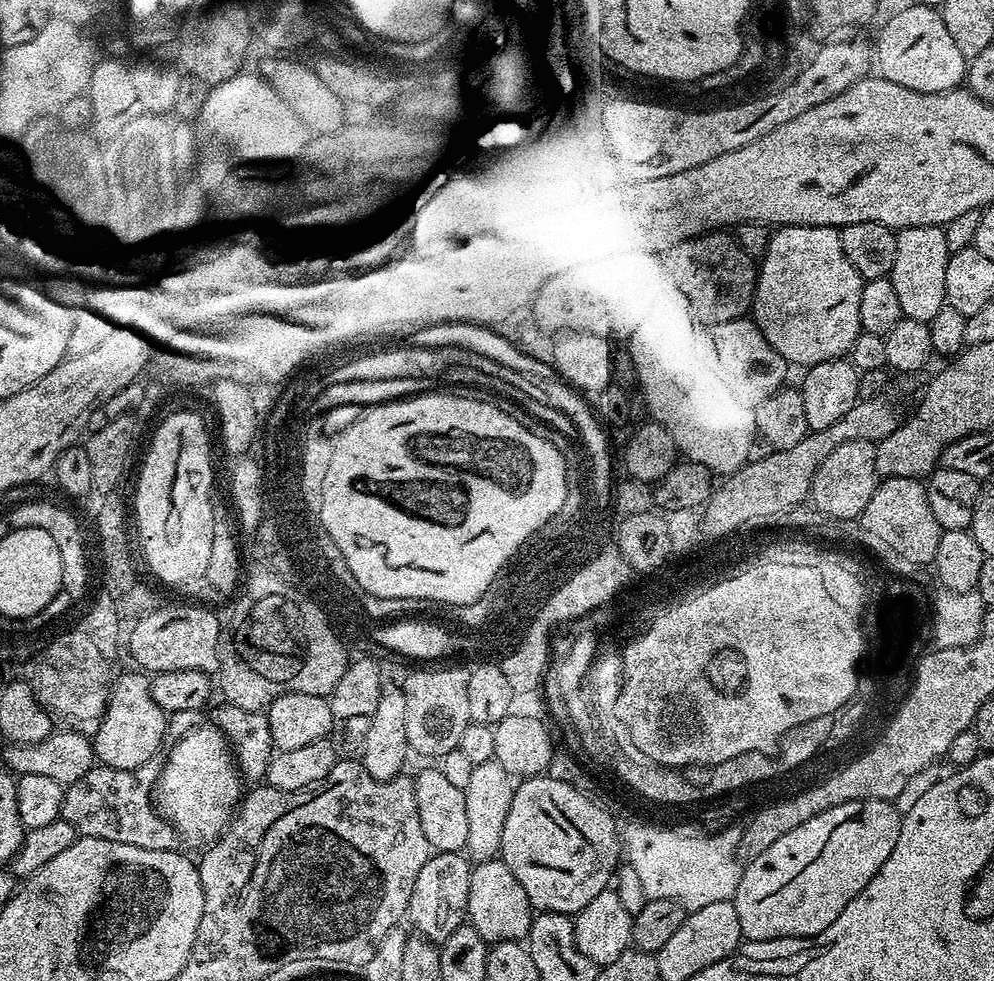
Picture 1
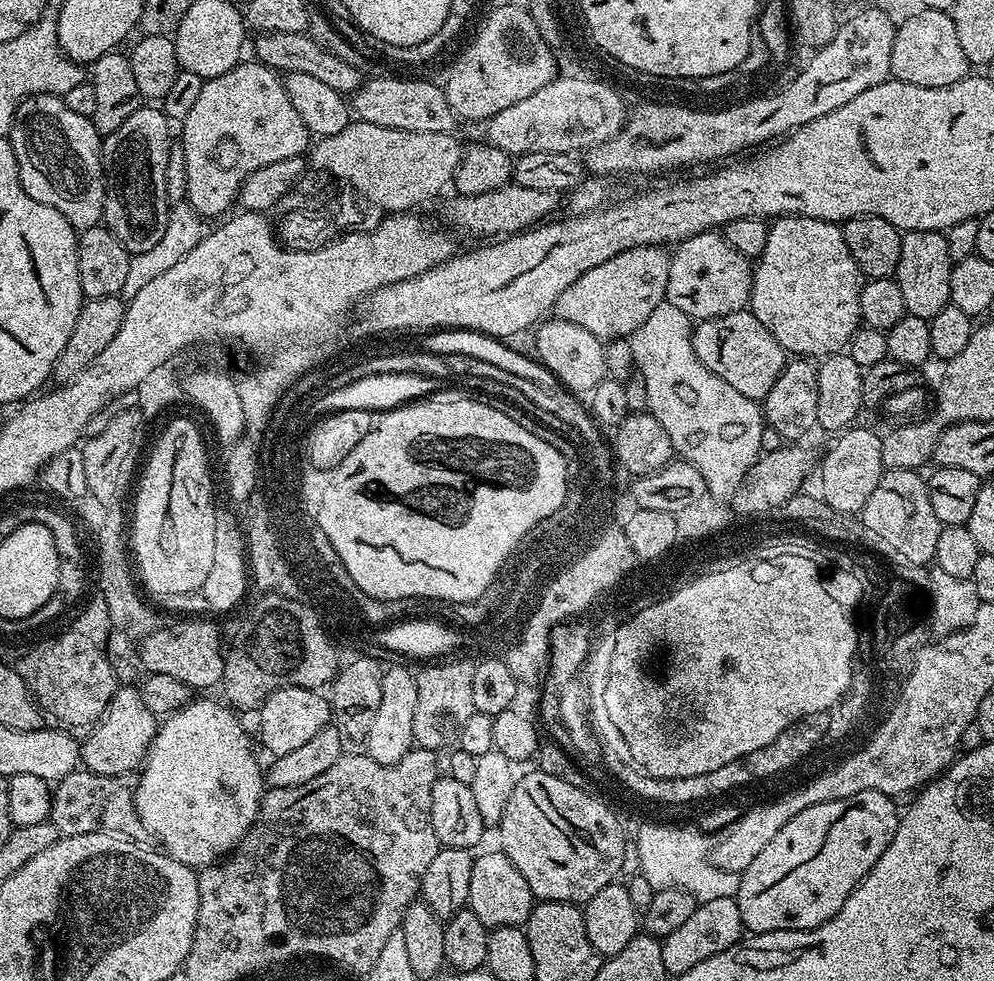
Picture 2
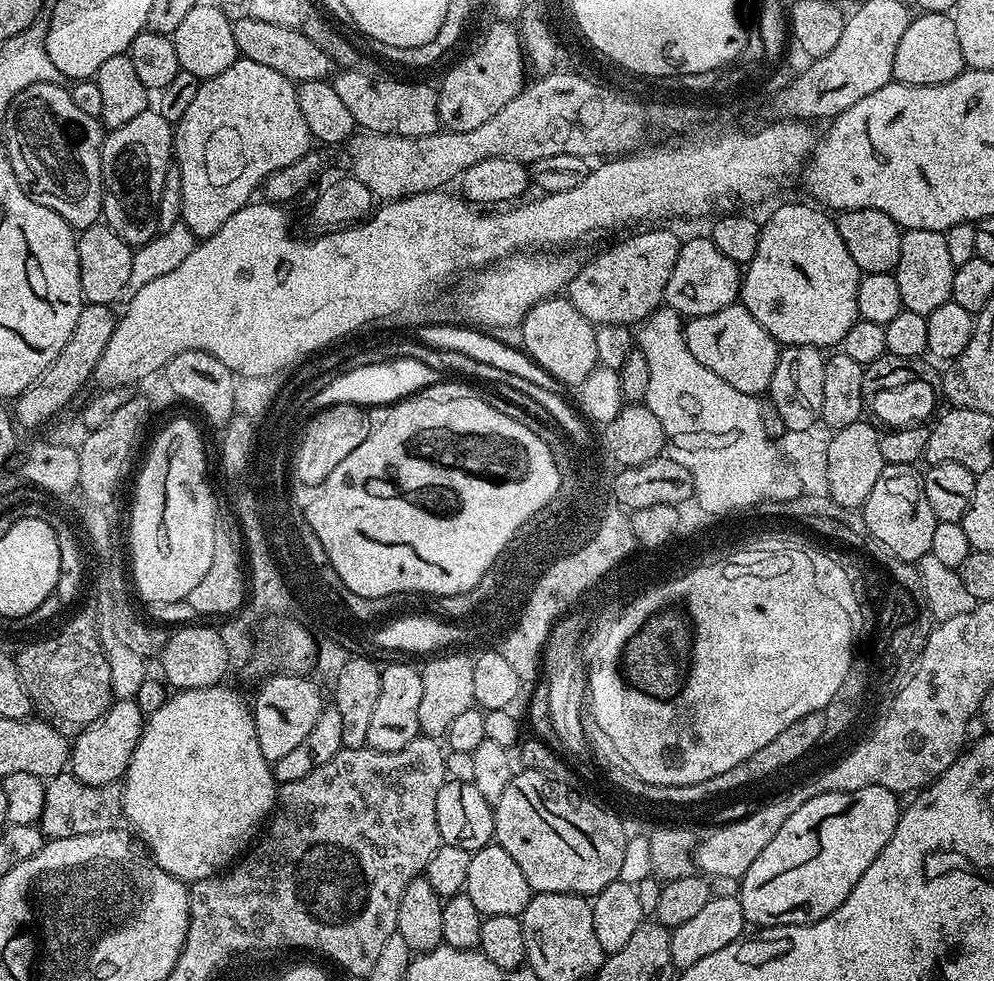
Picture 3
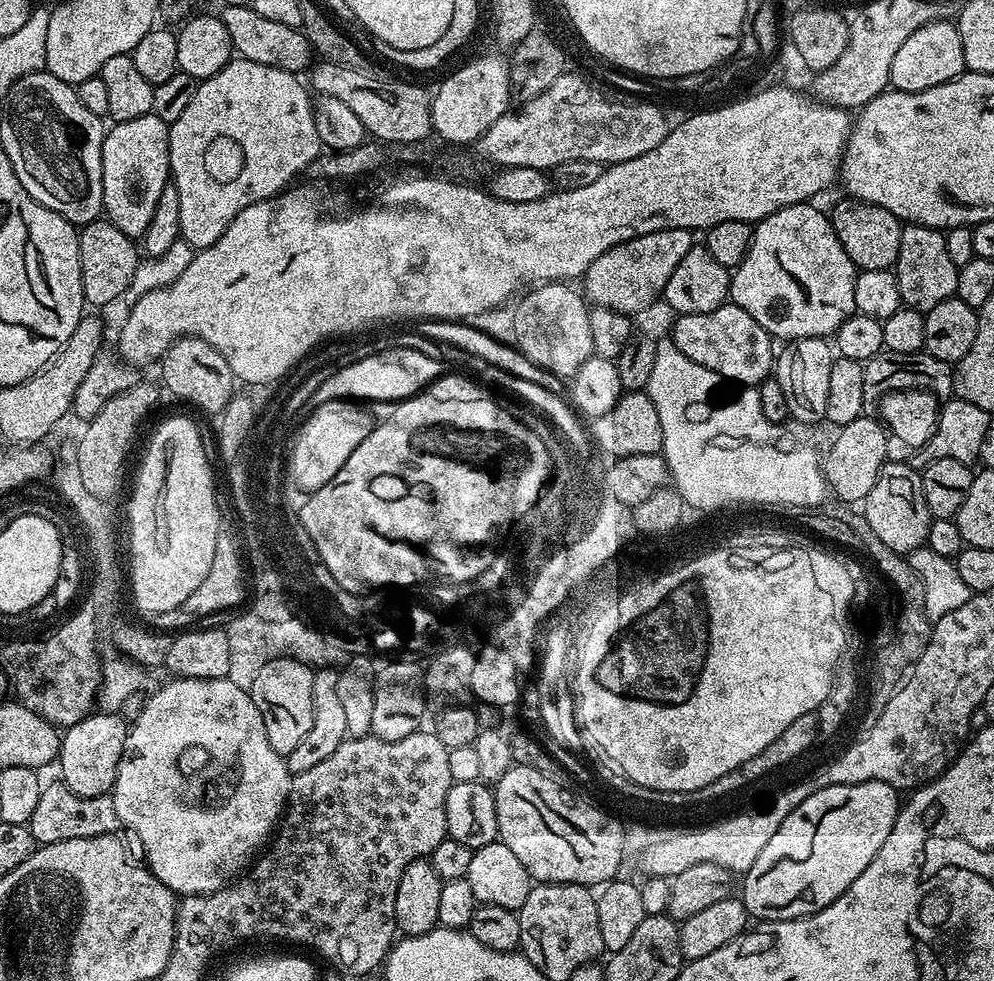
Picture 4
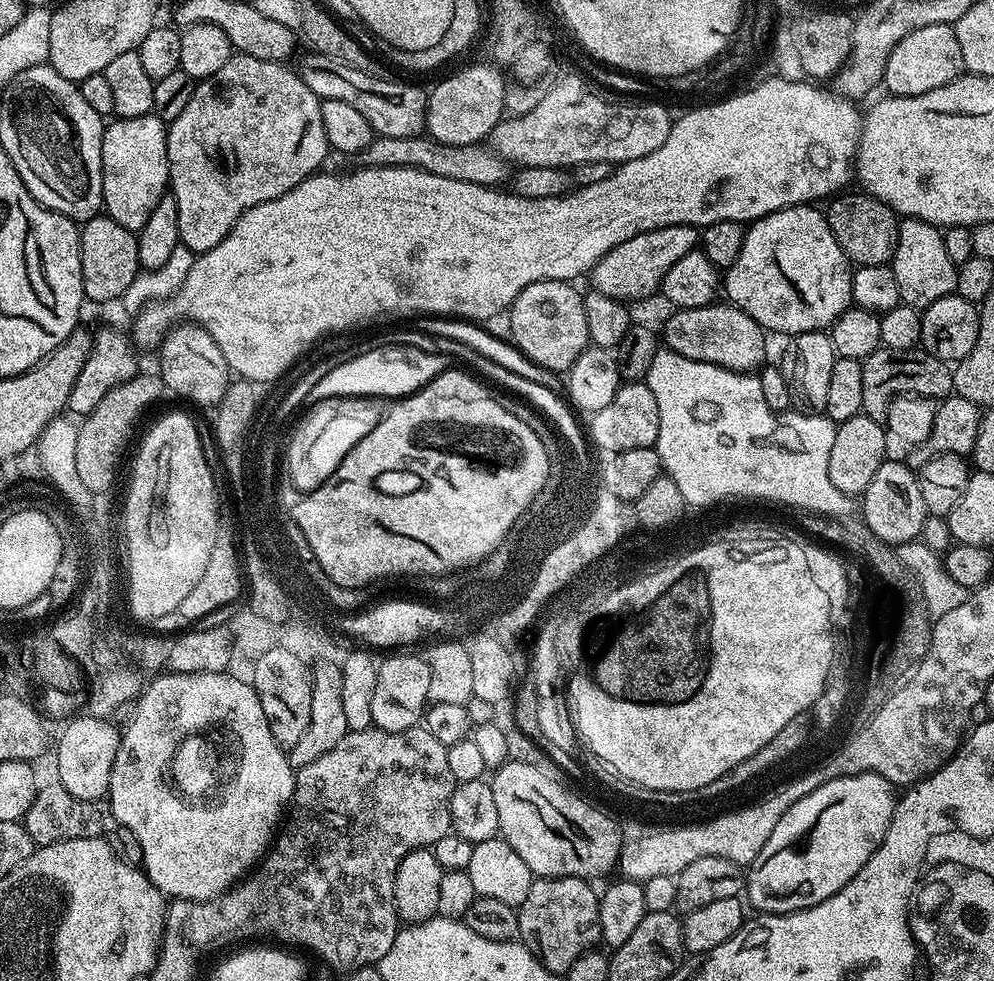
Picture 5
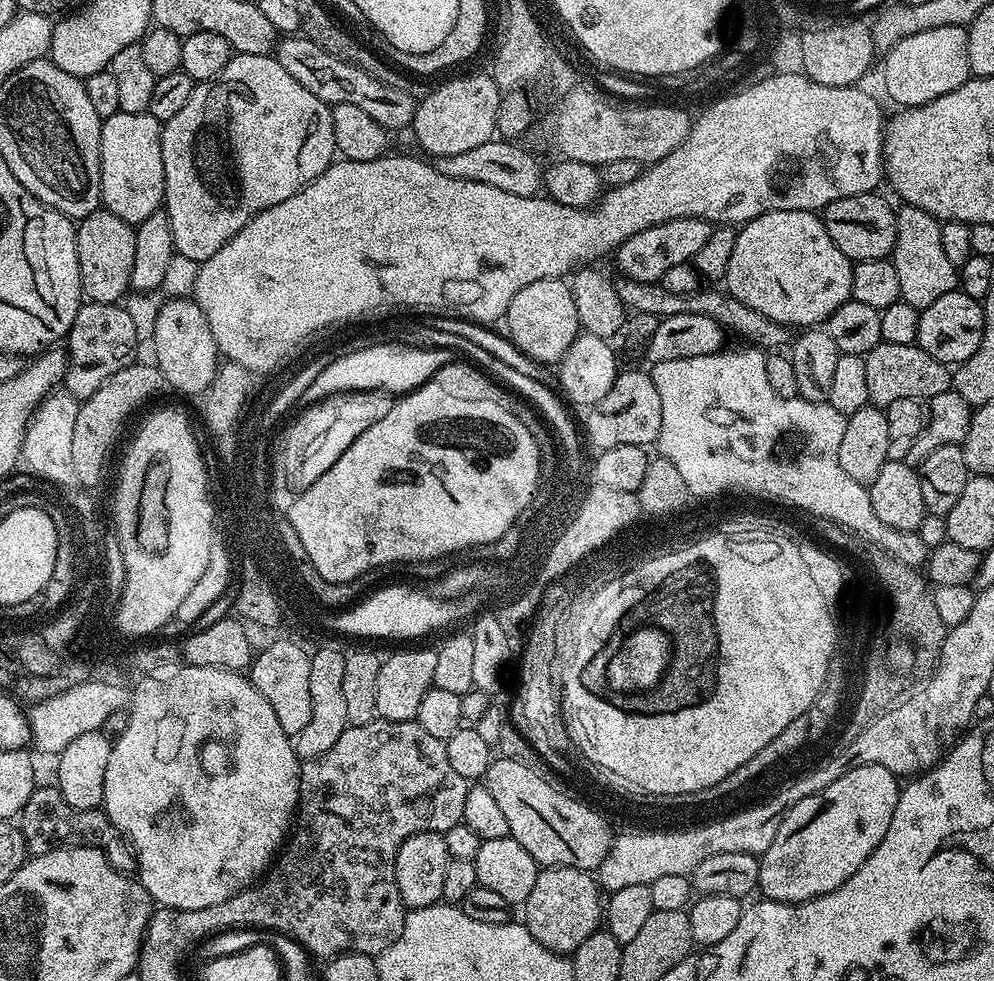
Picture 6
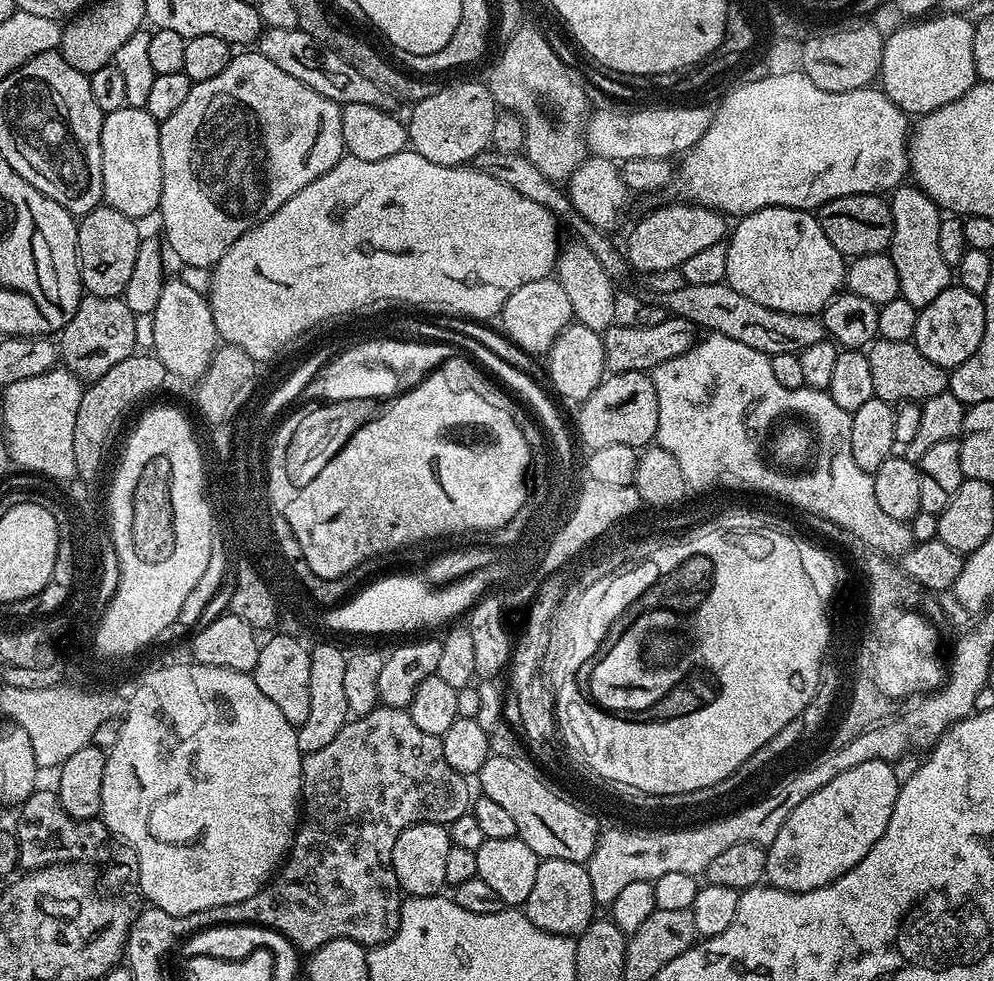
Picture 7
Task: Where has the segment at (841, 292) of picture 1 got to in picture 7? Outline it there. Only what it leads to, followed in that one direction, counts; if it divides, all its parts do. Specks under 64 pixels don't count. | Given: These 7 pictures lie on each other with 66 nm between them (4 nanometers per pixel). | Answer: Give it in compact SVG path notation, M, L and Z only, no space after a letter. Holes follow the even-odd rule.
M763 208L749 216L741 216L735 221L726 243L725 281L738 290L738 294L746 294L746 298L770 310L816 316L823 313L824 307L845 287L846 257L826 234L822 234L822 226L815 215L803 208Z

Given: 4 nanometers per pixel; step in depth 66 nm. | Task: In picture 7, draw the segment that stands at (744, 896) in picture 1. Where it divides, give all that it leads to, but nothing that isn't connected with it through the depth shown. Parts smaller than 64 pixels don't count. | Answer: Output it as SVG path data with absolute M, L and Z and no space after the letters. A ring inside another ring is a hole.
M886 760L862 762L862 766L854 766L838 774L834 782L826 782L826 786L822 786L822 790L806 798L802 806L794 806L786 822L782 822L782 830L778 830L774 842L767 845L768 857L764 871L767 883L771 887L791 892L809 892L842 878L842 874L858 866L858 862L862 862L862 858L870 854L874 842L878 842L878 838L886 834L890 814L894 814L894 802L900 793L902 780L901 777L896 777L892 768L895 767Z

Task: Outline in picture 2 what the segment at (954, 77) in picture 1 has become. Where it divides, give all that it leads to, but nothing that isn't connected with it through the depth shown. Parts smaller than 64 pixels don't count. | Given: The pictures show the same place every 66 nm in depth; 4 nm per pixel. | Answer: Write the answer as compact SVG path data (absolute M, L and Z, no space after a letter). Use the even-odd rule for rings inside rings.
M925 7L920 14L903 21L897 27L894 50L890 54L890 66L892 67L892 76L895 79L914 86L926 86L927 88L950 86L954 82L963 80L970 72L970 65L966 54L962 54L962 46L958 42L958 30L954 30L951 15L948 12L939 12L933 8Z

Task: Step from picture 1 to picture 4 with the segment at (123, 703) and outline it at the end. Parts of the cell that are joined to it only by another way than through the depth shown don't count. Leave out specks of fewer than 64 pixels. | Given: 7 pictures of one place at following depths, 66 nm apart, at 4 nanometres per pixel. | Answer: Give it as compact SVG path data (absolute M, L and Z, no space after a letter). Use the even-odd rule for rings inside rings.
M96 710L76 725L63 729L58 757L59 779L74 794L94 798L107 797L111 793L118 774L118 762L122 758L122 750L128 737L129 725L126 720L124 724L123 719L125 717L115 711Z

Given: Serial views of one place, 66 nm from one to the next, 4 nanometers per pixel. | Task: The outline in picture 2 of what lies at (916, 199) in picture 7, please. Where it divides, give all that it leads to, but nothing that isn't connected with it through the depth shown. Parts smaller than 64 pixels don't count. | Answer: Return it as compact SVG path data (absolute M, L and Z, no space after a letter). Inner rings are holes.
M905 232L900 241L902 258L898 258L894 279L902 290L906 313L930 321L950 302L950 274L954 261L946 250L944 232Z

